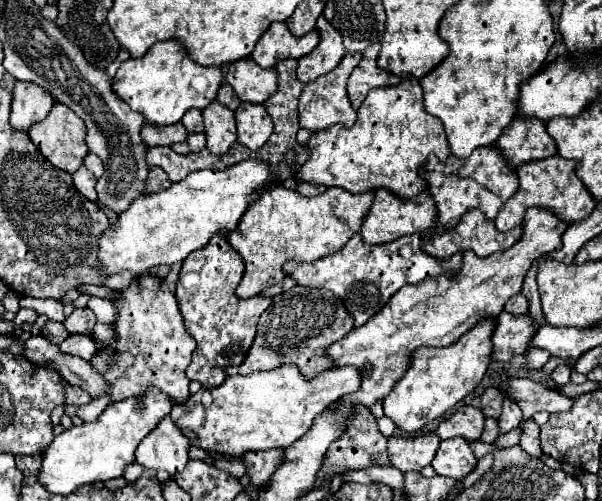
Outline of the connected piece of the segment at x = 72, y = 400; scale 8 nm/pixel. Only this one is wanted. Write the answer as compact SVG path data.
M68 383L64 385L64 395L66 395L68 405L84 405L84 403L92 401L92 397L86 391L82 391L76 385L68 385Z

